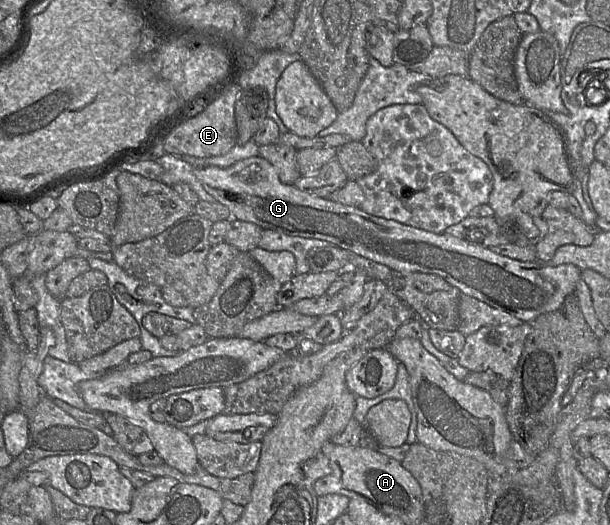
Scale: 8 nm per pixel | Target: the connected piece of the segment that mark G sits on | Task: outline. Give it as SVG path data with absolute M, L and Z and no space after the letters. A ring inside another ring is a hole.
M259 156L240 160L227 168L194 167L194 174L205 191L230 210L232 218L289 236L328 241L386 265L393 273L438 275L462 294L503 310L522 322L531 323L541 314L559 309L565 298L574 294L582 277L582 270L573 264L551 266L538 260L522 262L445 232L436 234L370 215L359 207L308 194L294 185L282 183L275 167Z

